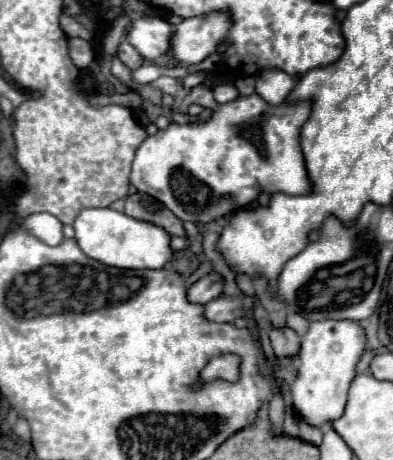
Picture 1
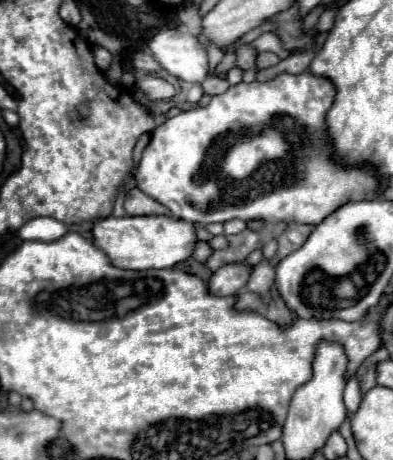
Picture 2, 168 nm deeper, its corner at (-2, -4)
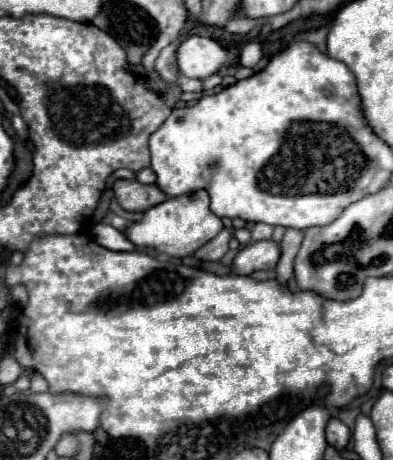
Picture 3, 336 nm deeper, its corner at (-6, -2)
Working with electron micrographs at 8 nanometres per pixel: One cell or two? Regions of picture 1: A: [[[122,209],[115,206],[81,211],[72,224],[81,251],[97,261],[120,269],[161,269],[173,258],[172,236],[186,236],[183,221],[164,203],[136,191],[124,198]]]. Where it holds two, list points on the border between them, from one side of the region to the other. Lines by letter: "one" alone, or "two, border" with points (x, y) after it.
A: two, border (122, 208), (130, 216), (162, 226), (171, 236)

